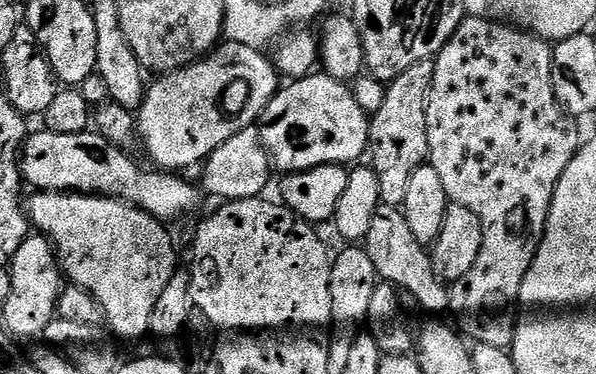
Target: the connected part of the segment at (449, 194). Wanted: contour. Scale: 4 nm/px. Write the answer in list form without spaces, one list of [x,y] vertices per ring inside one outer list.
[[[473,17],[463,19],[462,24],[456,29],[456,33],[434,59],[434,76],[428,101],[428,149],[430,150],[428,163],[429,166],[436,169],[436,174],[440,176],[447,200],[456,205],[464,205],[464,209],[472,209],[472,213],[476,213],[476,217],[480,217],[482,226],[482,244],[480,245],[480,257],[476,257],[476,265],[472,265],[472,269],[468,273],[464,273],[464,277],[450,287],[449,314],[458,318],[457,326],[460,328],[461,334],[474,343],[496,345],[507,349],[513,348],[514,334],[518,328],[520,285],[524,285],[524,277],[540,249],[540,241],[546,235],[546,222],[550,212],[550,202],[554,200],[556,185],[560,181],[564,169],[568,169],[568,161],[572,161],[572,157],[578,152],[580,146],[578,131],[574,128],[575,120],[562,110],[562,106],[556,101],[556,93],[552,89],[553,60],[554,53],[547,40],[540,39],[537,35],[531,35],[529,31],[519,31],[517,27],[511,27],[505,23]]]

